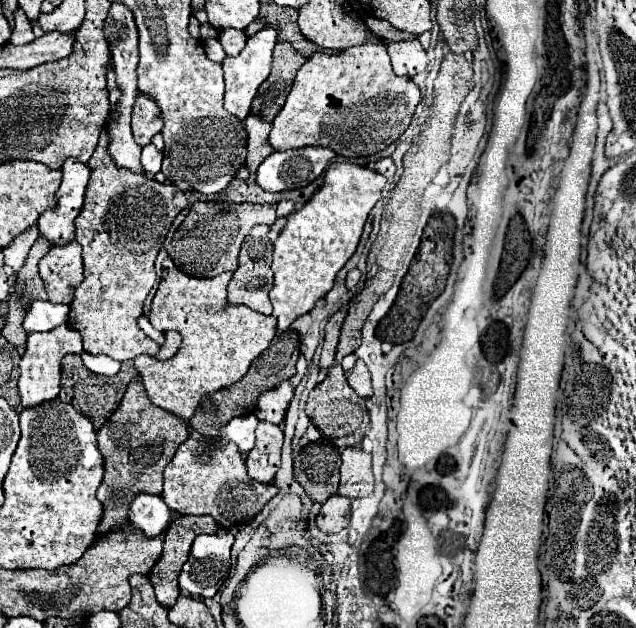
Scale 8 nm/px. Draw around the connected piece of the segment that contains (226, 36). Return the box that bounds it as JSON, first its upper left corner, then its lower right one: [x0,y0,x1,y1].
[218,28,248,56]

